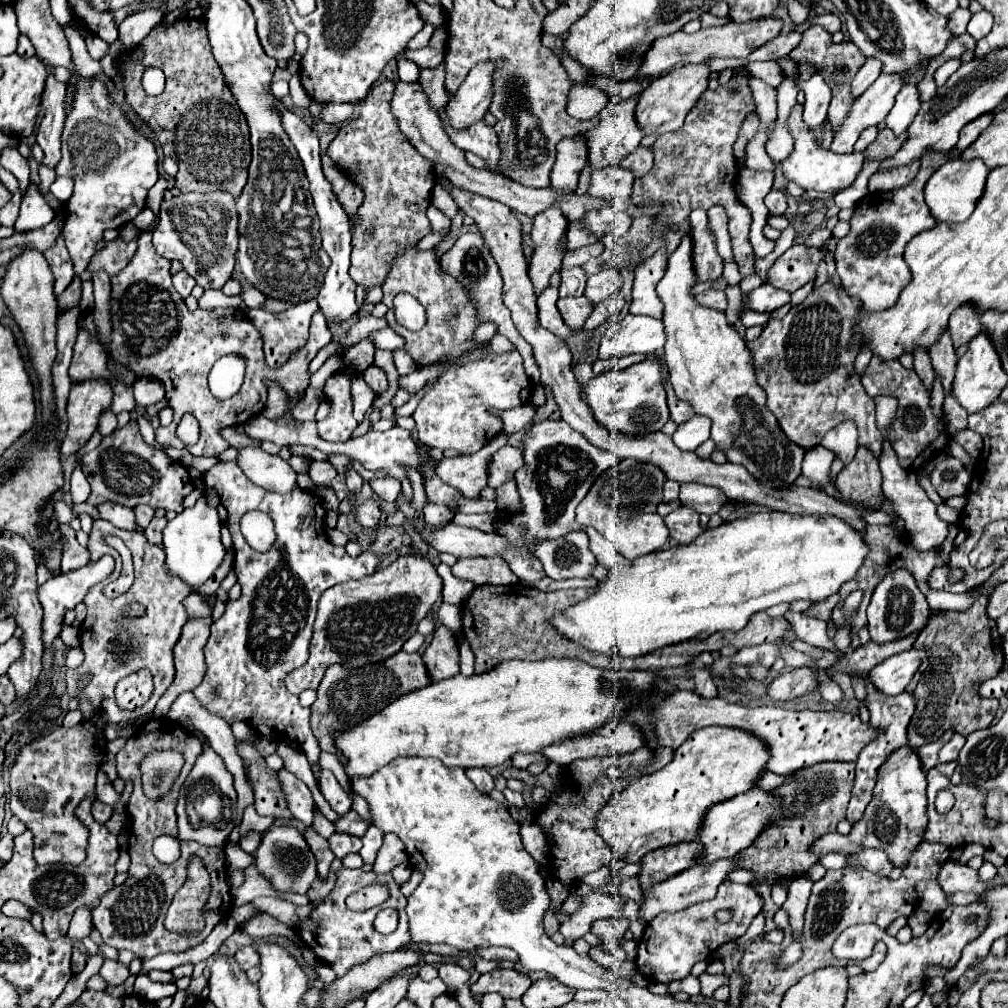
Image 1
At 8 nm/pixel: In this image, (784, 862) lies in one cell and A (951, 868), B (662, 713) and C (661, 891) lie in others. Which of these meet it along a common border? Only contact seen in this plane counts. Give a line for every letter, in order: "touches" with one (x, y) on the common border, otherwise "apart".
A: apart
B: touches (817, 763)
C: touches (742, 862)

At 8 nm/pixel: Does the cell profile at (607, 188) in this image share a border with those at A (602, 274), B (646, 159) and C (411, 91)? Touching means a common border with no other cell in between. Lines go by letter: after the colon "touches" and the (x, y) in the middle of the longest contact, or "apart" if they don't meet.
A: apart
B: touches (628, 169)
C: touches (600, 197)

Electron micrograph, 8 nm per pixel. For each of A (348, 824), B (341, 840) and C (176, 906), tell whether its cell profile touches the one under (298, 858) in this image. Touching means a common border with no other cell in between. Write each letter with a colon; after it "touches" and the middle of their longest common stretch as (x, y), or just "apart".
A: apart
B: apart
C: apart

